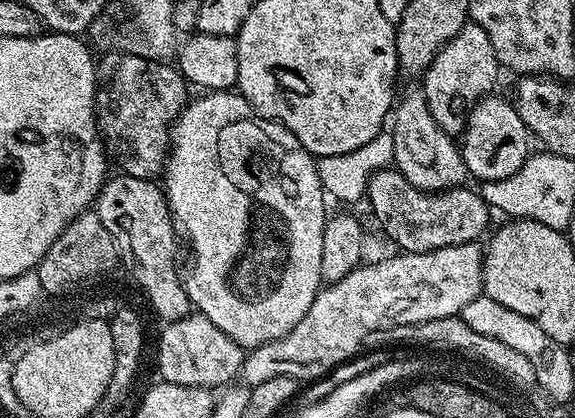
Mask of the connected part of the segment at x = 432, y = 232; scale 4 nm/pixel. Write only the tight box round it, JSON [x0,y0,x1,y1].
[365,167,493,253]

